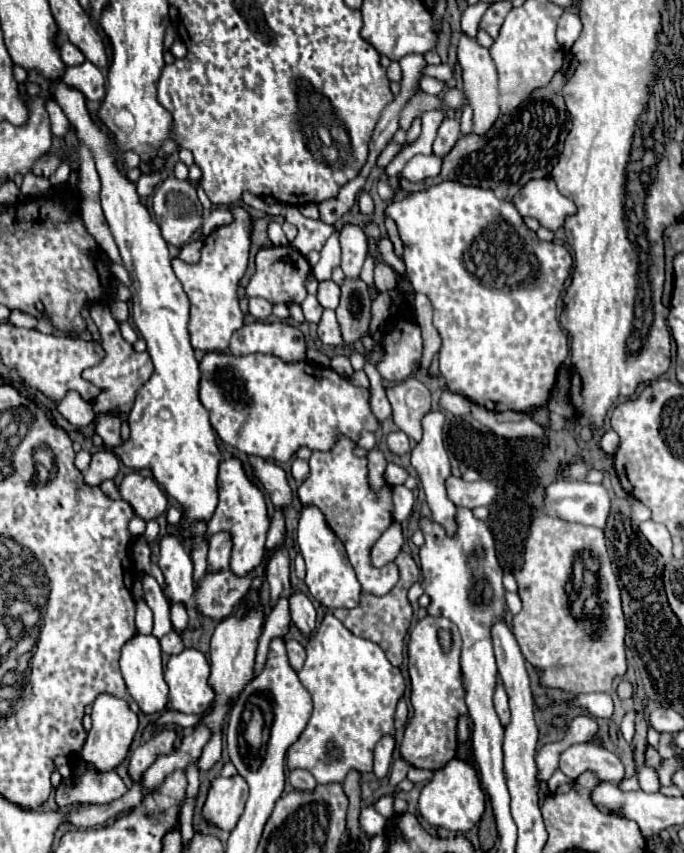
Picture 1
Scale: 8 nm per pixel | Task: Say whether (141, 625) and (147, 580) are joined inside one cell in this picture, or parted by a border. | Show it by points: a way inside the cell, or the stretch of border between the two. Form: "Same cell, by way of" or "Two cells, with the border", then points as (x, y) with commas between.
Two cells, with the border (144, 600), (148, 604), (148, 607), (152, 609), (152, 613), (154, 616), (152, 634)

